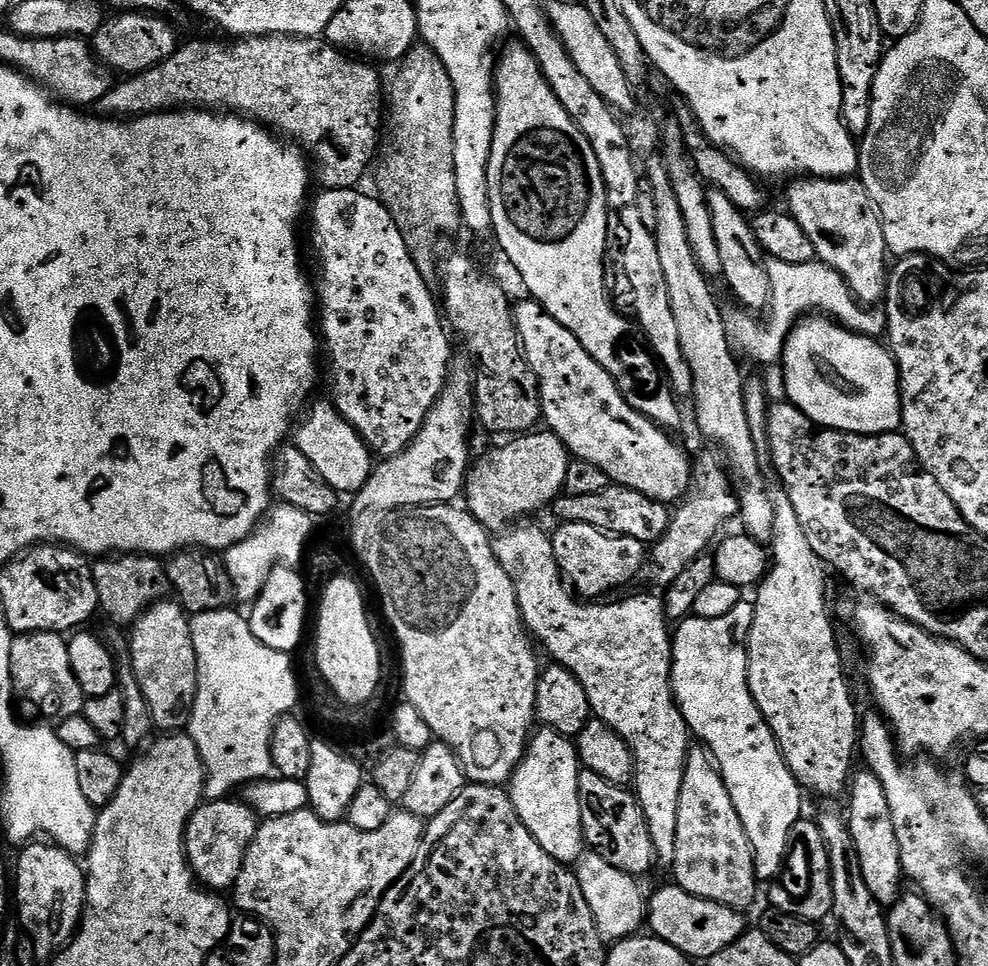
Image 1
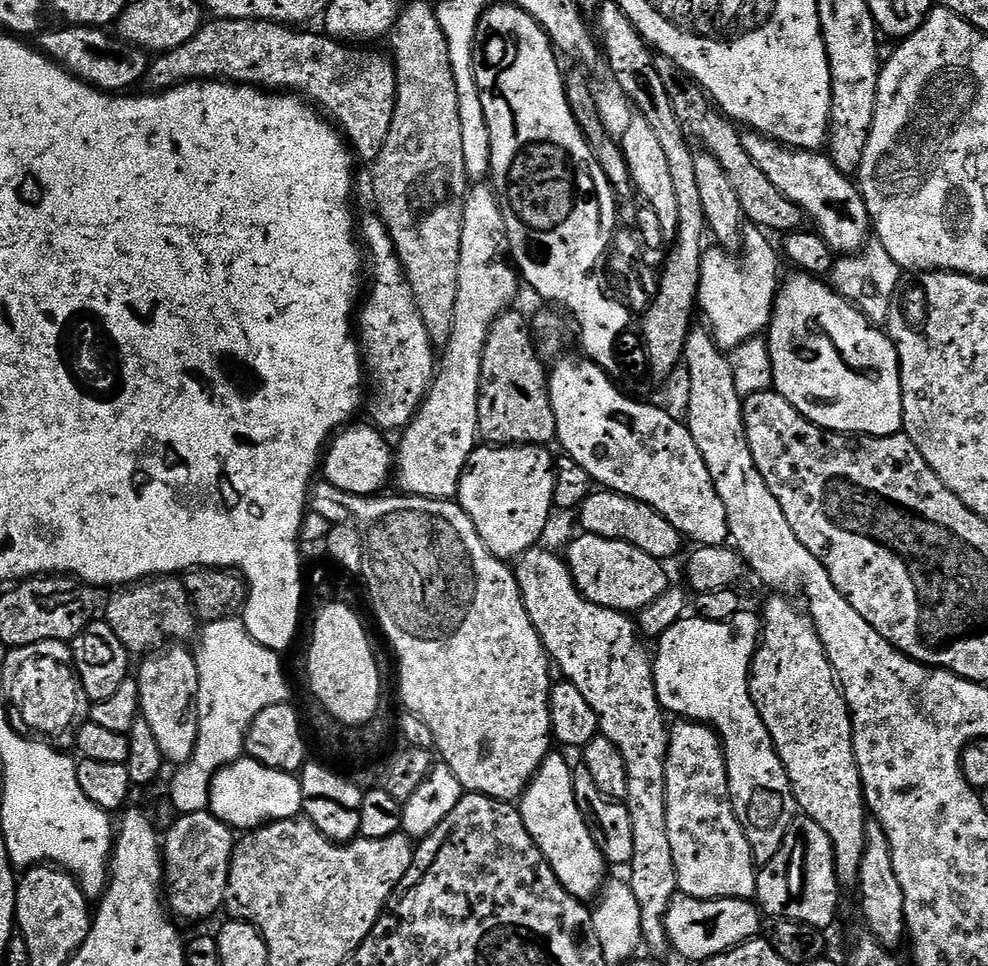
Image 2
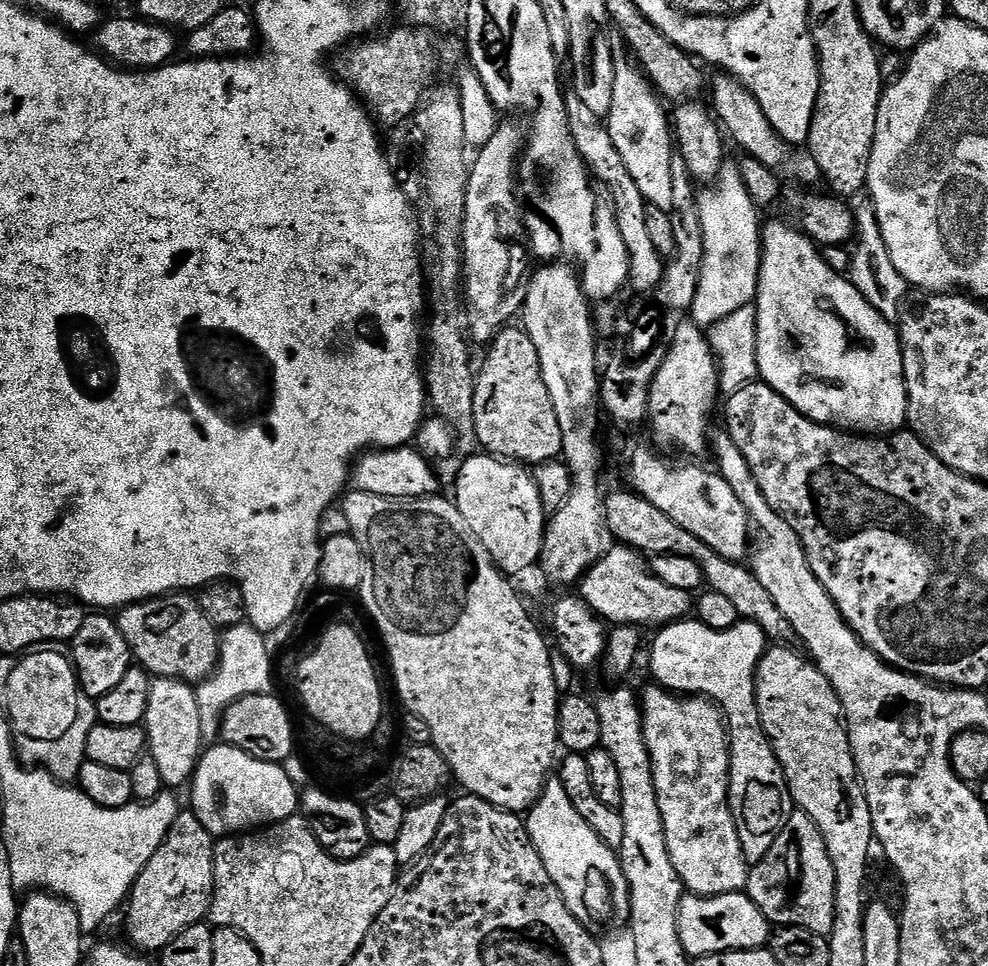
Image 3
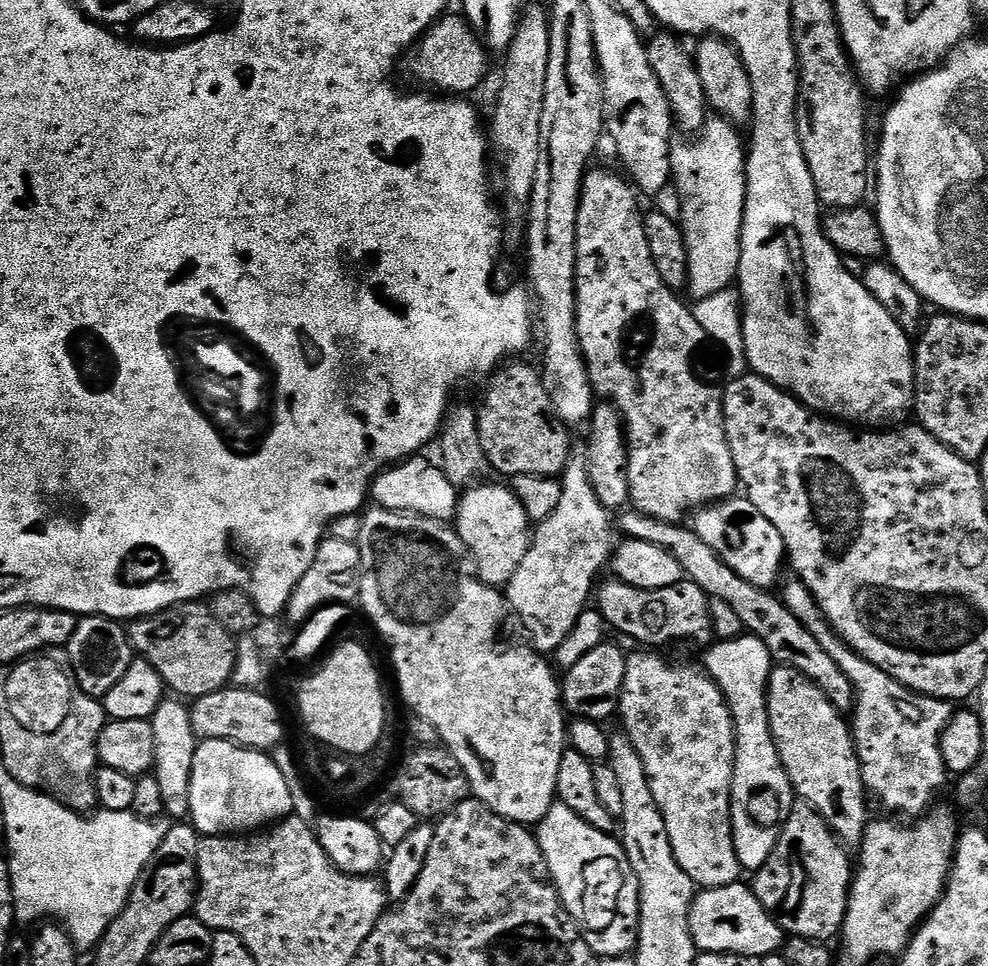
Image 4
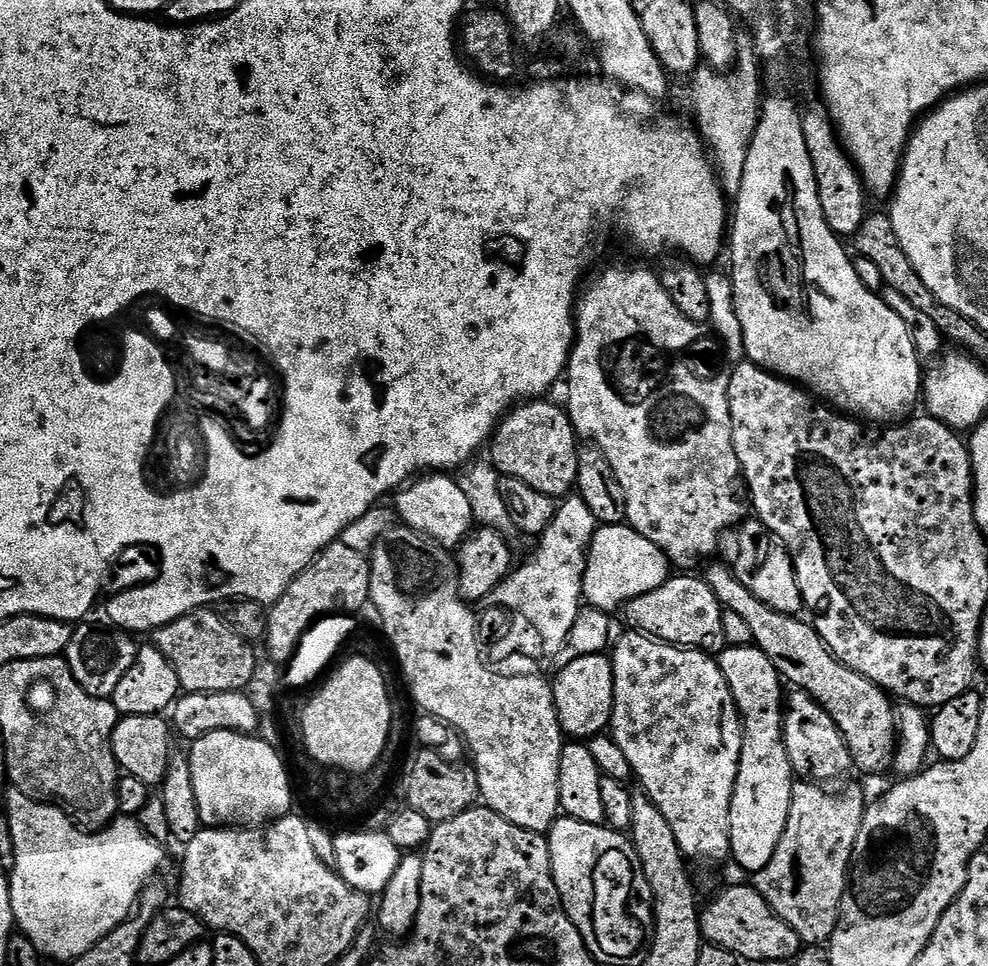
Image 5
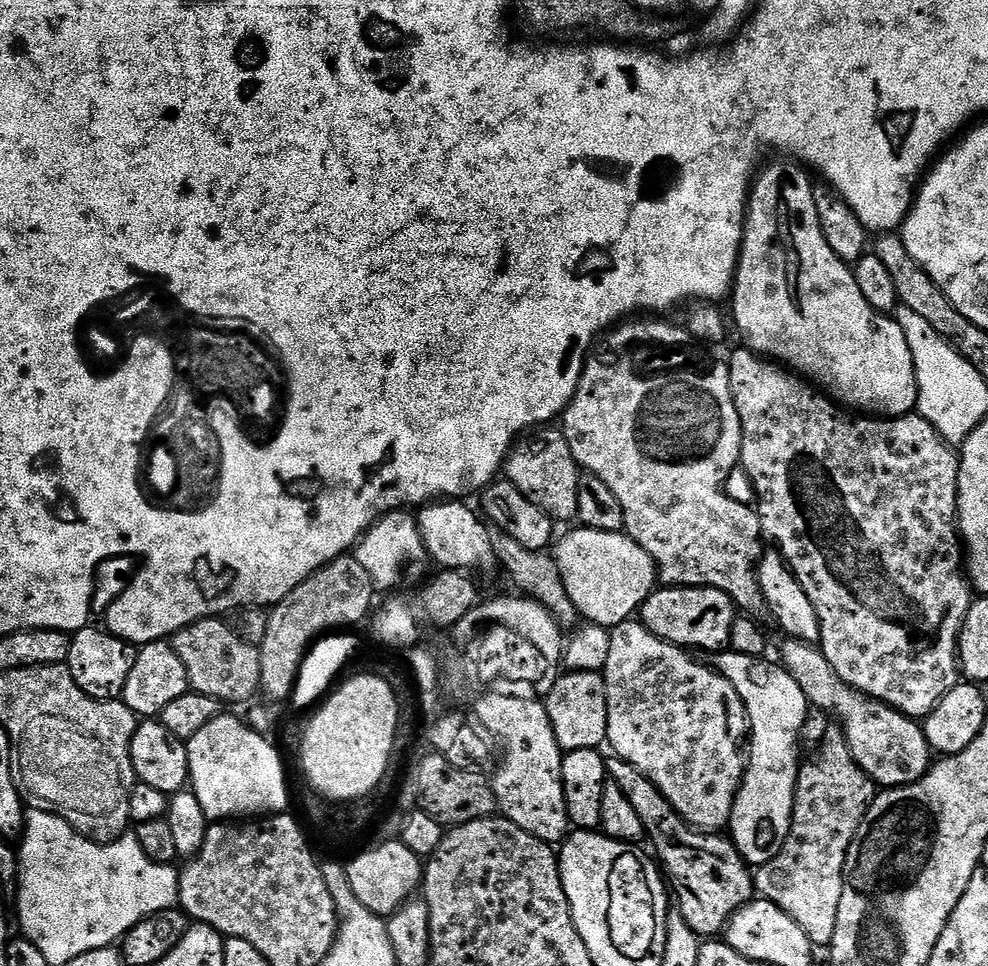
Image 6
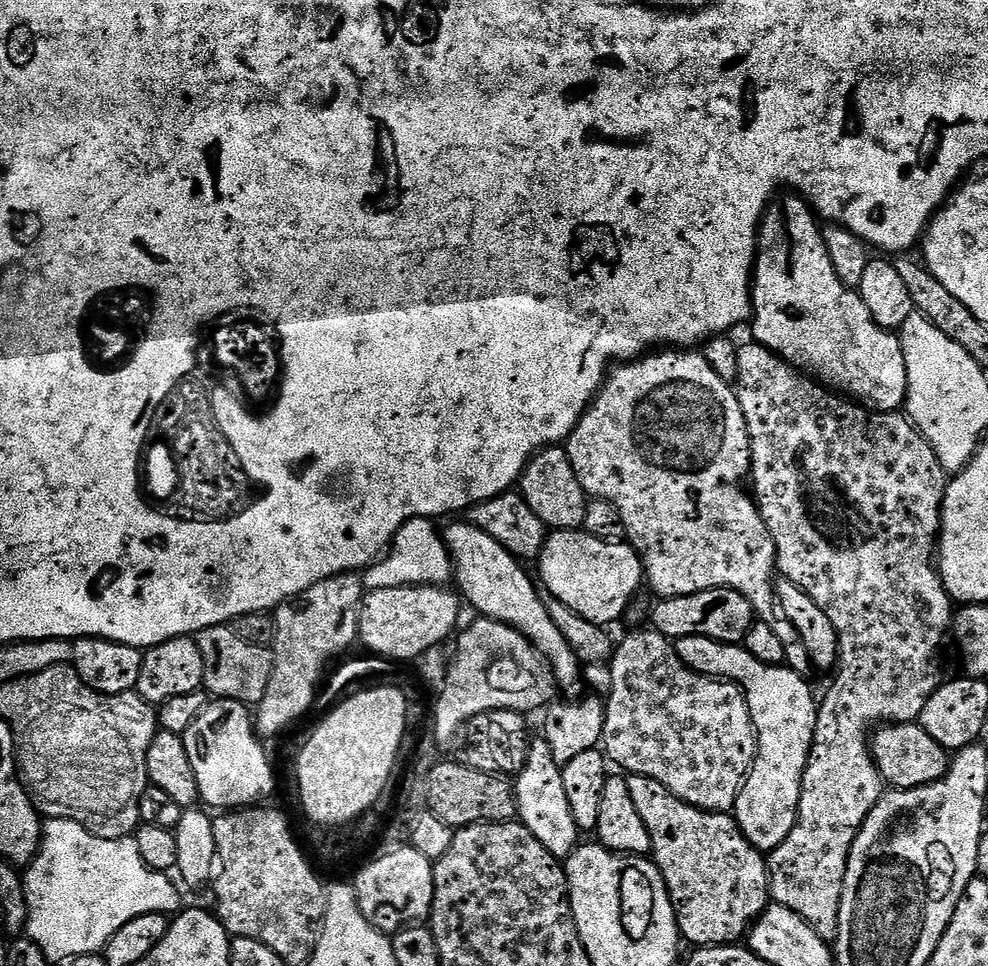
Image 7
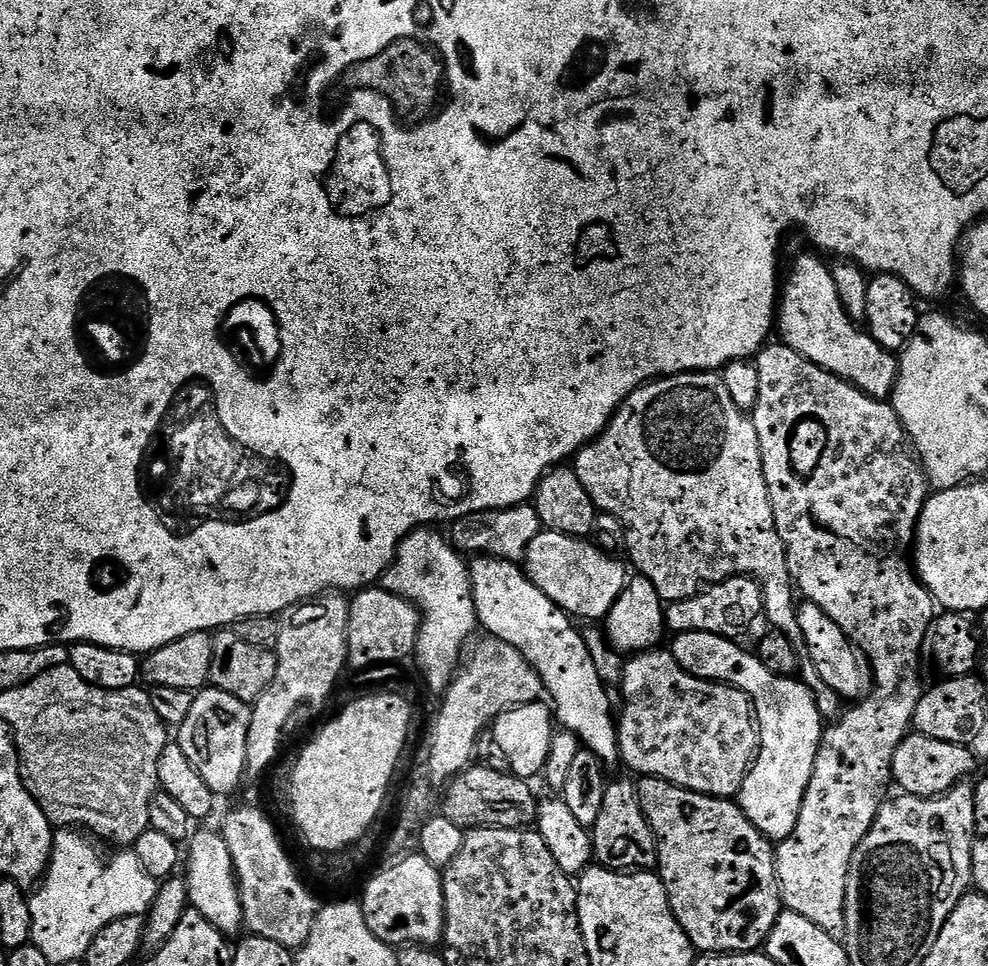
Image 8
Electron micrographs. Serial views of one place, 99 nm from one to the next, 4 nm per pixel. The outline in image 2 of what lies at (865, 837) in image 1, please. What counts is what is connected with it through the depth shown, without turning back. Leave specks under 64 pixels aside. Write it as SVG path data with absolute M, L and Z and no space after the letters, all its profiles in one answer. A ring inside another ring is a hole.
M870 822L866 826L866 846L862 854L862 870L858 881L860 888L860 908L864 911L864 924L878 943L889 950L896 950L900 943L905 943L906 898L902 898L902 886L898 874L894 874L894 862L890 842L887 841L883 828L878 823Z

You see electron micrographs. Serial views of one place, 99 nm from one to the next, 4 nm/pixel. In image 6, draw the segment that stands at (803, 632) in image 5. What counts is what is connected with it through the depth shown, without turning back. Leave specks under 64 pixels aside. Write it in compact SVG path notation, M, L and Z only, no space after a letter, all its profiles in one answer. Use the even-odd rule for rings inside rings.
M791 638L783 642L785 644L780 648L779 663L792 675L794 682L802 686L802 694L806 694L813 709L833 712L840 719L838 727L850 746L854 762L858 762L858 766L871 778L873 784L881 789L901 788L926 775L934 763L934 753L928 745L923 727L913 717L842 682L842 678L834 674L834 666L826 662L824 653L816 644Z

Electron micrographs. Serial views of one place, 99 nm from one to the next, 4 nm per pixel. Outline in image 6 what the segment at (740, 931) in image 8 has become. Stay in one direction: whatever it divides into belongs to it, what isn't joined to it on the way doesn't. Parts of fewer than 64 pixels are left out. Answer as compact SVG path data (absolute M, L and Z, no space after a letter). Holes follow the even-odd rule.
M615 758L609 759L607 765L611 783L616 784L618 790L622 790L622 794L626 794L626 798L630 798L630 806L634 806L638 818L642 818L642 826L647 839L649 841L652 839L652 844L656 847L656 852L654 851L655 859L670 885L675 907L680 916L686 918L686 926L690 926L690 930L694 930L696 935L701 938L715 937L712 936L715 932L723 933L726 928L726 921L743 904L753 899L753 869L741 858L740 851L736 849L735 844L727 835L694 830L692 825L684 823L683 818L672 809L670 802L666 802L666 798L654 786L654 782L650 782L650 778L646 778L646 774L642 774L642 770L634 770L634 766L630 766L630 762Z

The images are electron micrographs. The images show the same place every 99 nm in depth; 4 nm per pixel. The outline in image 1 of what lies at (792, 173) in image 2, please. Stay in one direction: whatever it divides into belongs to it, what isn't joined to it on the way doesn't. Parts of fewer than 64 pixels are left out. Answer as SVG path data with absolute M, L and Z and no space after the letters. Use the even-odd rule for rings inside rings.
M796 178L789 184L787 211L814 242L817 261L838 270L861 304L879 305L886 296L890 253L880 215L866 186L858 178Z

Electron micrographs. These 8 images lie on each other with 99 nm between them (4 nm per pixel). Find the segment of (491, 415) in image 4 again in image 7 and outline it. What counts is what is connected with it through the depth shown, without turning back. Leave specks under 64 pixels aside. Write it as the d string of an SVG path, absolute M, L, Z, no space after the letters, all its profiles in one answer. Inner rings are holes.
M563 447L541 448L524 467L518 491L549 530L583 529L590 497L582 482L578 482L578 474L574 474L574 466L570 466L570 458Z

